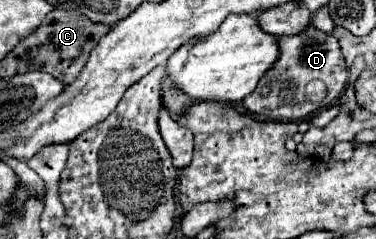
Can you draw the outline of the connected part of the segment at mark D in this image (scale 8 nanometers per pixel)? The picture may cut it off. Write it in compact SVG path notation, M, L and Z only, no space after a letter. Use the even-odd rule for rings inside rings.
M307 26L299 34L275 36L275 40L279 46L279 58L261 76L255 92L243 100L245 108L253 114L263 114L267 118L287 122L297 122L299 118L315 114L319 108L329 108L347 84L347 66L335 36L325 34L315 26Z

